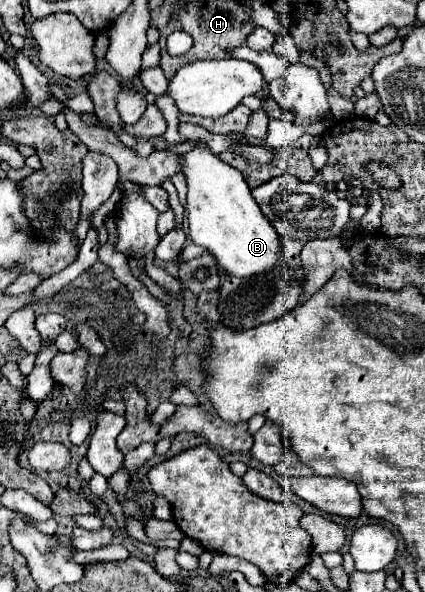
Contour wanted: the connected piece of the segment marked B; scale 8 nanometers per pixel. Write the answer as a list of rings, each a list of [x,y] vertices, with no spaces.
[[[195,143],[191,151],[179,157],[181,173],[187,181],[187,219],[191,241],[211,251],[229,275],[257,275],[257,271],[269,271],[269,267],[281,263],[281,239],[261,213],[241,171],[223,163],[203,143]]]

